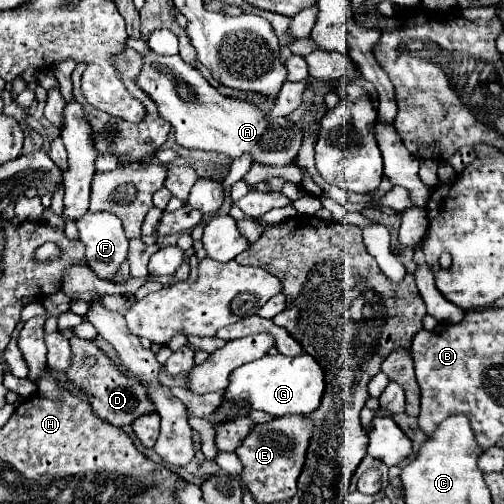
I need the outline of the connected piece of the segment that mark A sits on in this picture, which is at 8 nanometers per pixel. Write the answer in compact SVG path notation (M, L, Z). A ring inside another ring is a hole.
M149 51L143 55L143 67L135 77L135 83L155 101L159 115L173 125L181 147L215 151L231 159L251 153L253 161L263 165L287 165L295 161L303 139L301 129L295 123L287 117L265 119L265 113L253 103L219 95L217 89L179 55L157 55L155 51Z

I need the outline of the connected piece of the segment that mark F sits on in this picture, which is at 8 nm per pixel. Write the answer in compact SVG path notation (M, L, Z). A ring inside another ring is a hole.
M85 213L77 229L85 245L85 261L95 277L119 283L117 269L127 259L129 249L121 219L113 213Z

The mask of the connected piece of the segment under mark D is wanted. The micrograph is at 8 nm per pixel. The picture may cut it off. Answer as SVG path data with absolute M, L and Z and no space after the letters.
M61 329L61 333L69 339L71 351L73 351L71 369L67 369L65 375L75 385L75 389L87 395L89 405L93 407L93 413L99 419L105 419L109 425L115 425L115 427L125 427L125 425L133 425L133 421L143 415L155 413L155 405L149 397L149 391L141 381L117 369L117 365L91 339L81 339L73 335L71 329Z

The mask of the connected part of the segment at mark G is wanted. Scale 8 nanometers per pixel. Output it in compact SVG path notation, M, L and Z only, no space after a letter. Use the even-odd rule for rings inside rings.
M277 353L273 357L265 355L253 363L245 363L241 367L237 367L231 373L229 385L225 389L223 405L219 405L219 411L215 411L211 415L211 425L217 427L225 421L247 417L249 411L253 411L253 409L261 409L275 417L307 415L319 407L323 389L325 389L323 369L311 355L307 355L307 353L299 355L299 357L285 357L281 353Z

